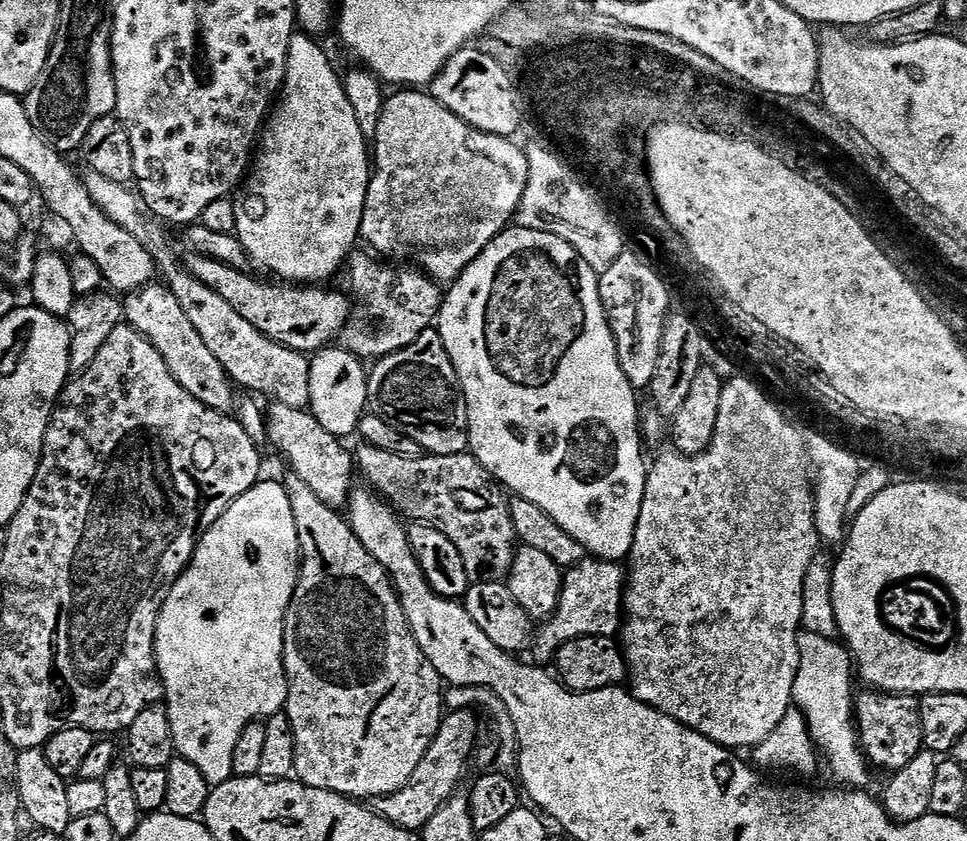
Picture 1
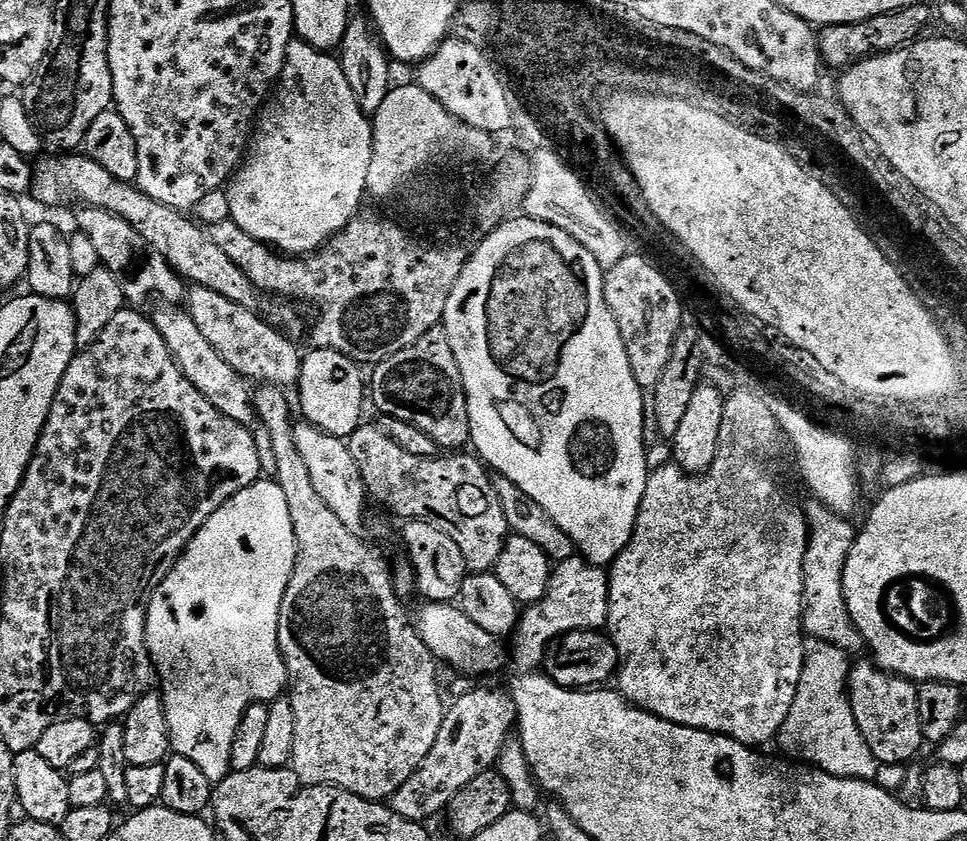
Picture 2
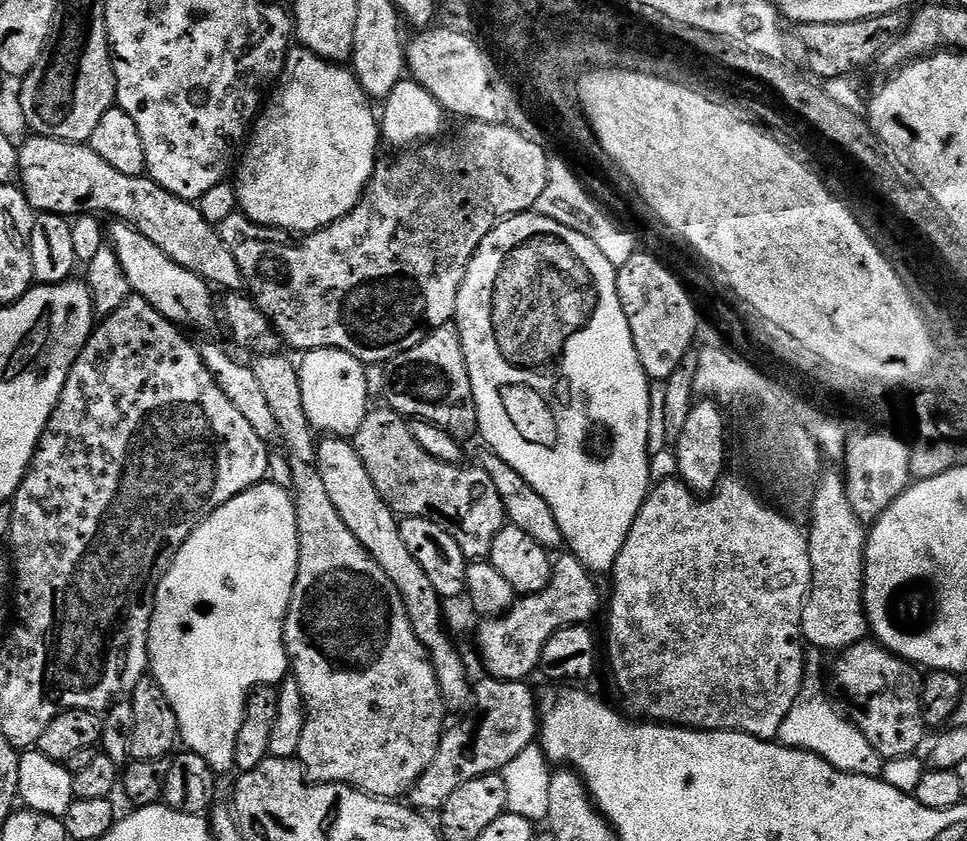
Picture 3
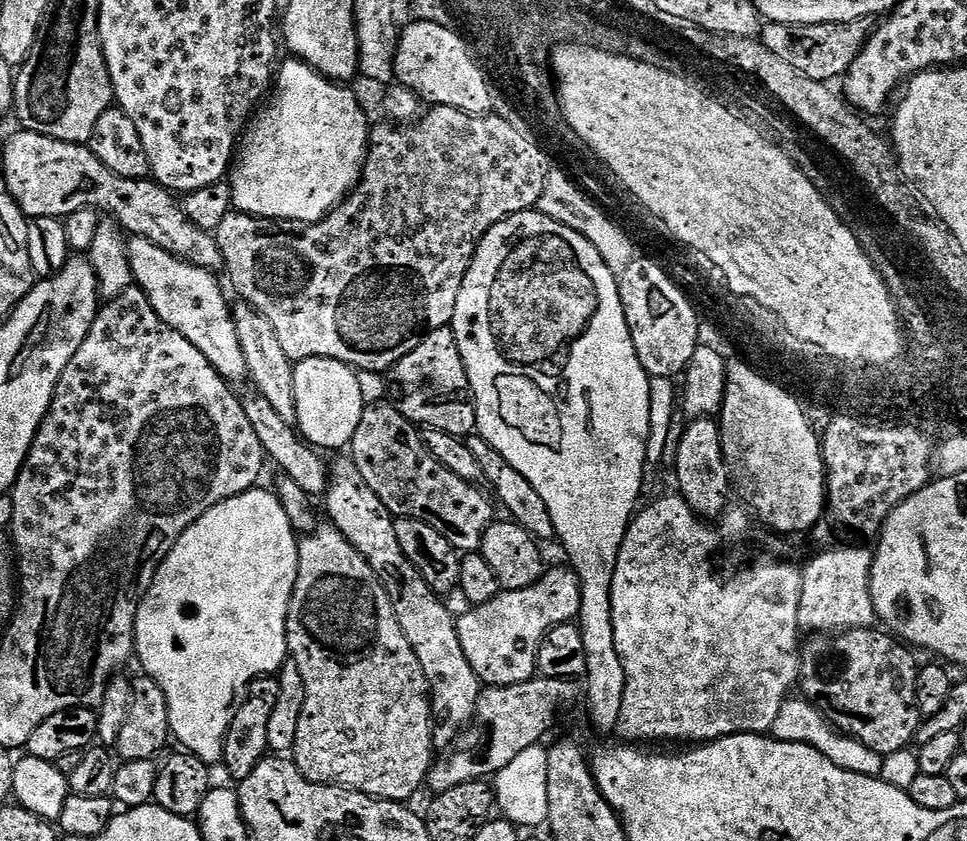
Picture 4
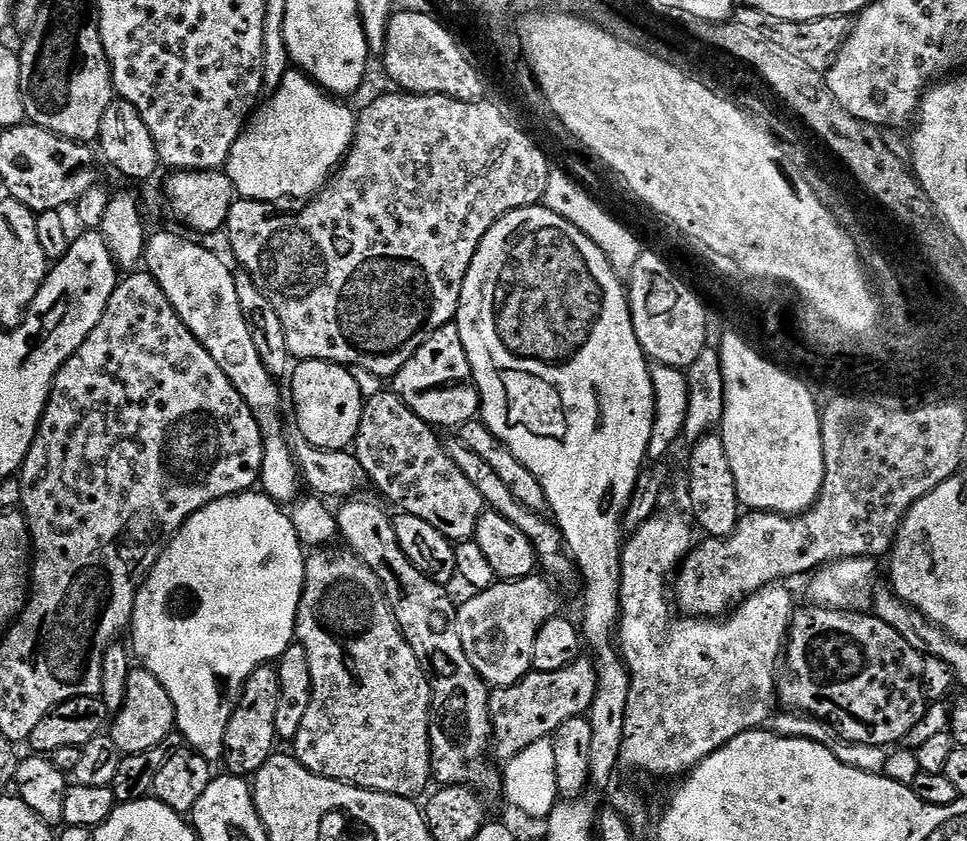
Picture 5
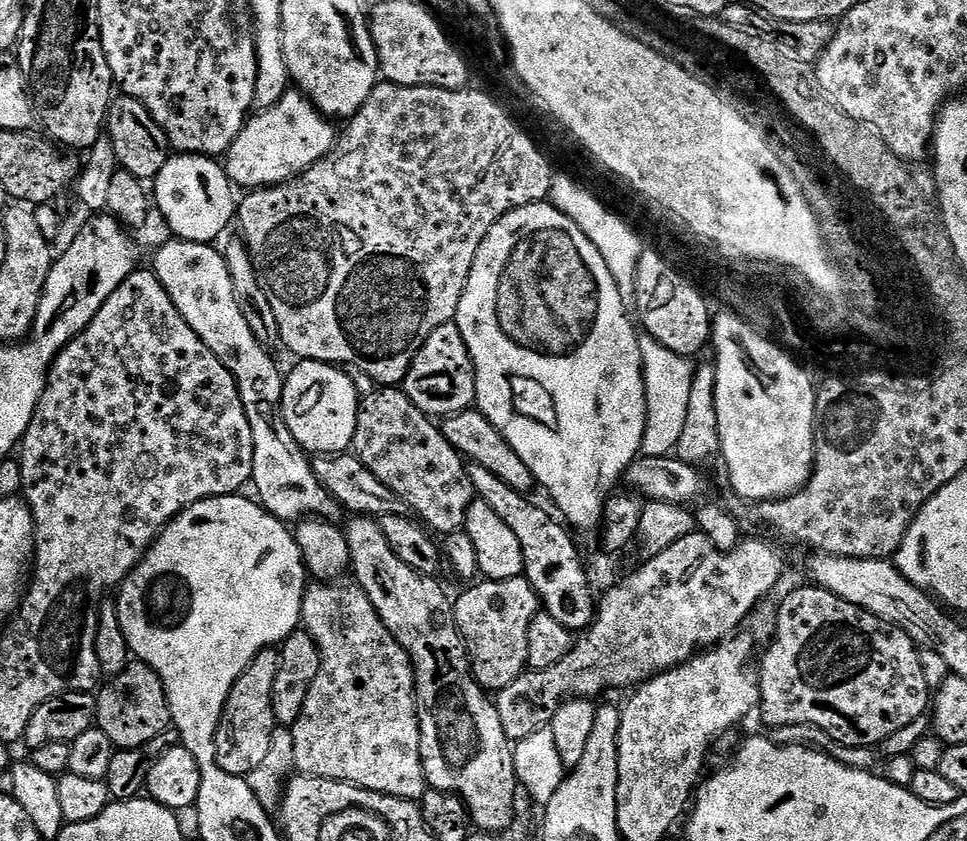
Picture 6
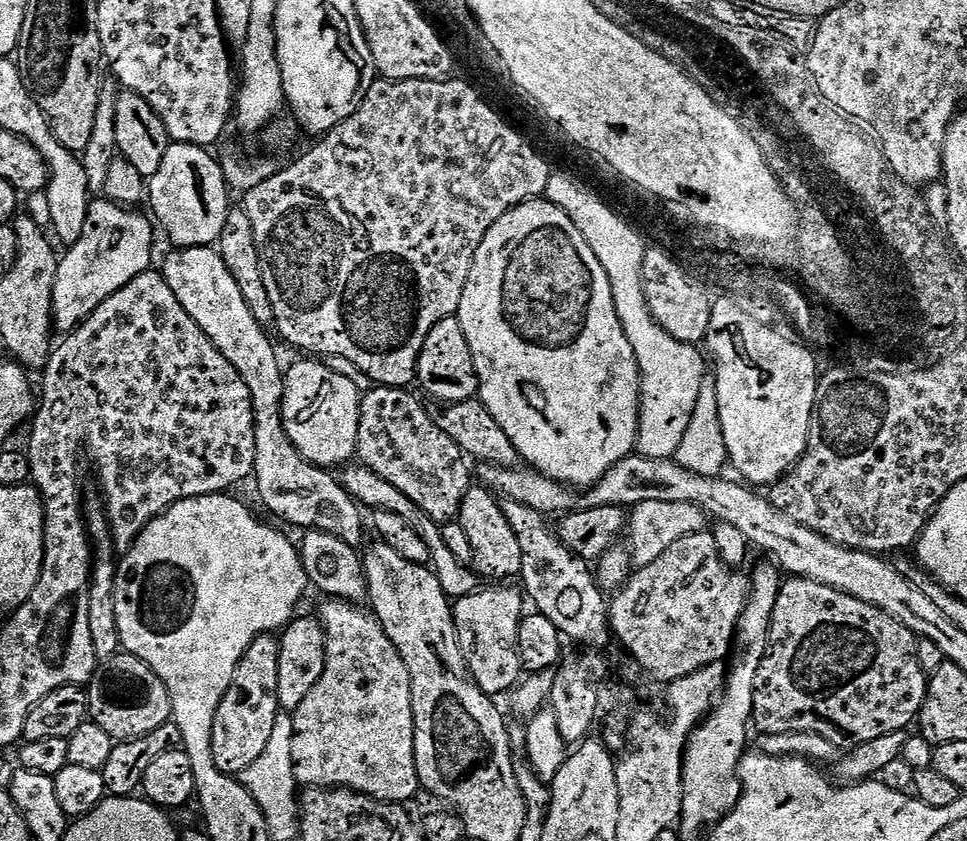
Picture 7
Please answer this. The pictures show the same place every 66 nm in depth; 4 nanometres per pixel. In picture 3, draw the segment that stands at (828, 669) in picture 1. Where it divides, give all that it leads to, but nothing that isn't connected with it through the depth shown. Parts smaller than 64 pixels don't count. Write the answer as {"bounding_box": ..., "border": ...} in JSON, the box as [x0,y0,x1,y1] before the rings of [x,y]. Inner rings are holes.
{"bounding_box":[776,682,885,779],"border":[[[812,682],[805,683],[800,689],[794,706],[782,720],[776,740],[787,748],[806,749],[807,752],[816,753],[840,772],[857,773],[859,776],[876,779],[882,775],[885,763],[883,757],[878,754],[874,746],[870,745],[869,740],[852,721],[836,712],[821,686]]]}

